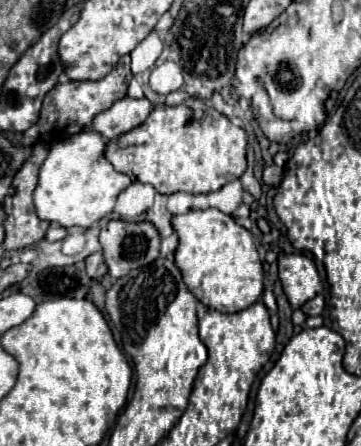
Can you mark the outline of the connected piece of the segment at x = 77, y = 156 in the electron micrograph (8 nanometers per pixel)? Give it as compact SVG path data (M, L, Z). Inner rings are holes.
M81 130L49 148L49 156L39 170L39 182L33 192L33 202L41 220L57 222L65 228L89 228L113 212L119 192L131 184L131 178L111 166L105 158L105 146L107 142L99 132Z

